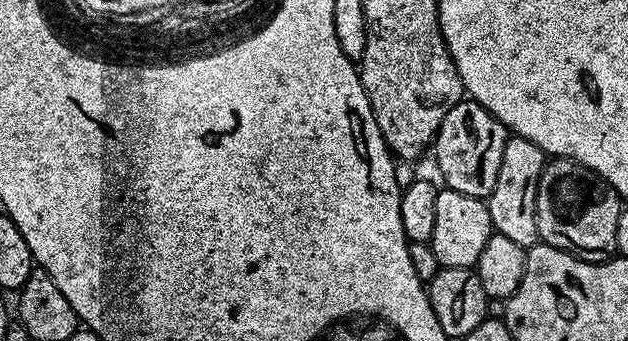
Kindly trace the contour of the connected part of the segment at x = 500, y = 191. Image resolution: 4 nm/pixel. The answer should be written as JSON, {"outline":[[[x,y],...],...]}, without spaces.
{"outline":[[[509,135],[506,150],[502,150],[502,166],[498,166],[498,182],[494,182],[494,190],[486,198],[493,229],[499,235],[510,238],[510,242],[518,242],[518,246],[526,250],[540,240],[536,225],[536,199],[545,163],[546,153],[534,146],[534,142]]]}

